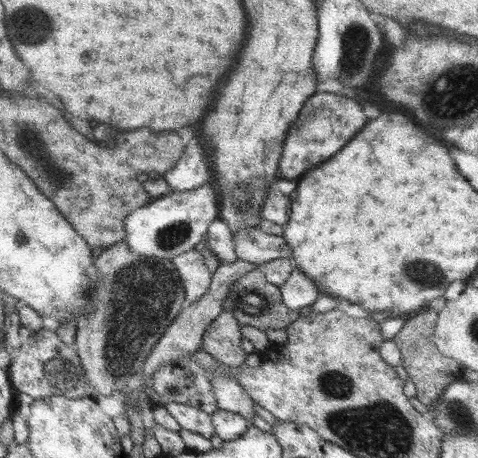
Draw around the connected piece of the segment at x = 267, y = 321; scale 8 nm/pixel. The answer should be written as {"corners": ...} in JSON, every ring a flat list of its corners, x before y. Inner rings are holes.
{"corners":[[262,270,252,271,240,276,238,281,232,283,228,296,225,298,223,308,231,310,240,326,250,325,265,331,268,328,285,329,291,322,299,317,299,310,289,309,282,300,278,287,266,281]]}

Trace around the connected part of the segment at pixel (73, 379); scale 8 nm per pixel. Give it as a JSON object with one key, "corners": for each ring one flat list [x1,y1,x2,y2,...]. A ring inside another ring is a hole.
{"corners":[[44,326,31,332,28,340,16,349,6,369,12,386,19,393,24,392,34,399,54,395,75,399,89,396,90,386,77,352,70,348,70,344,65,344,54,331,45,329]]}

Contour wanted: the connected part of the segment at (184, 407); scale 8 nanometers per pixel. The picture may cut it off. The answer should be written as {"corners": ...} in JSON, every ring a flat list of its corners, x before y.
{"corners":[[179,402,166,403,165,408,181,428,201,434,208,439,215,435,211,415,206,414,207,412,200,410,200,408]]}

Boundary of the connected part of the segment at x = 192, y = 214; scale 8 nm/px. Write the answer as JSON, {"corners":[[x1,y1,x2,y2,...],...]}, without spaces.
{"corners":[[212,181,202,185,200,189,190,190,186,192,170,192,158,199,154,199,150,204,142,206,142,208,130,212,125,223,125,241,134,254,142,254,156,258,168,258,182,254,188,250,194,249,199,243,203,242,204,236,207,234,208,227,214,220,219,219,220,201,216,196,214,184]]}

